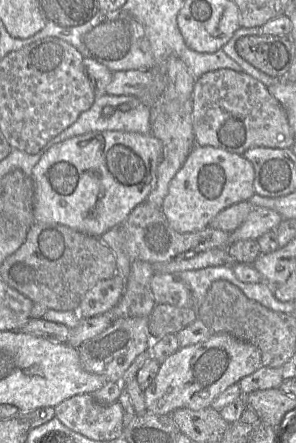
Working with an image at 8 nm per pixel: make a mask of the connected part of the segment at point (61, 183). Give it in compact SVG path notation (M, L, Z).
M89 132L52 146L35 165L35 222L62 224L101 237L121 225L157 184L162 142L151 133Z

